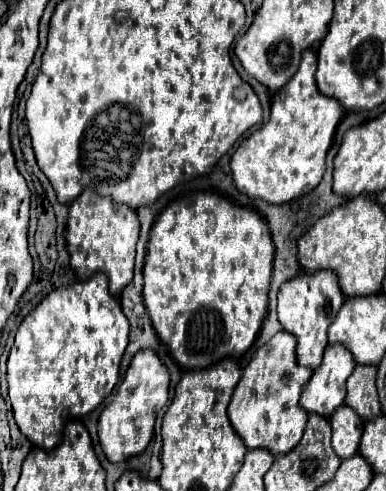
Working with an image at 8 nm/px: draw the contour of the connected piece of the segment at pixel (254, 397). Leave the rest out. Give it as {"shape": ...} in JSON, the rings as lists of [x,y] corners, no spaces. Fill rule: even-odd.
{"shape":[[[277,332],[253,354],[251,362],[243,368],[229,404],[229,420],[249,450],[265,448],[277,456],[291,452],[299,444],[307,424],[307,412],[299,406],[299,394],[311,372],[311,368],[297,366],[295,336],[289,332]]]}

